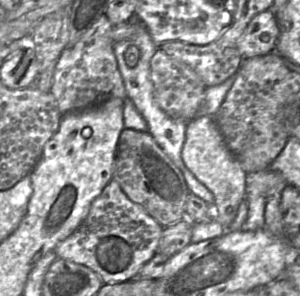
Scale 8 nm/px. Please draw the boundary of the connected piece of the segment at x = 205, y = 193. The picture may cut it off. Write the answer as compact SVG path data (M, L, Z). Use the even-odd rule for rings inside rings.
M143 31L135 40L123 40L114 43L114 53L118 69L124 80L127 98L123 107L124 128L140 132L149 132L157 144L181 171L188 190L201 198L208 205L214 205L213 193L204 186L183 162L181 153L186 138L187 122L169 117L157 104L154 97L154 86L151 79L150 63L158 49L147 31ZM129 47L136 47L140 52L138 64L133 67L127 66L125 53Z

